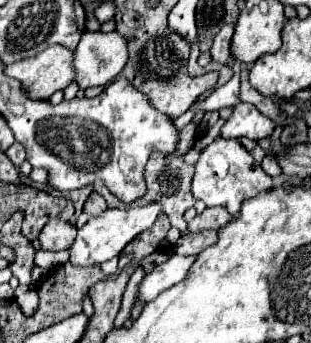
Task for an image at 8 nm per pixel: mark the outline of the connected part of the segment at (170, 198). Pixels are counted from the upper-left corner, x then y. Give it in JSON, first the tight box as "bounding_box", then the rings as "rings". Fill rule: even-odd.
{"bounding_box":[94,153,196,235],"rings":[[[154,153],[154,155],[150,157],[150,161],[146,163],[146,169],[144,169],[146,195],[142,195],[142,197],[136,199],[134,203],[122,203],[122,201],[118,201],[118,197],[112,195],[102,181],[96,181],[96,183],[94,183],[94,191],[100,193],[100,195],[106,199],[108,207],[120,207],[120,209],[130,209],[130,207],[146,205],[146,203],[150,203],[150,201],[160,201],[160,203],[162,203],[162,211],[164,211],[164,213],[168,215],[168,219],[170,219],[170,225],[176,227],[176,229],[180,229],[182,235],[188,235],[188,223],[186,223],[186,219],[184,219],[184,213],[186,213],[190,207],[194,207],[194,203],[196,203],[196,199],[194,199],[194,195],[192,195],[192,191],[190,191],[190,181],[192,181],[192,177],[194,177],[194,167],[192,167],[192,165],[186,165],[186,163],[182,161],[182,157],[176,157],[172,163],[166,165],[166,163],[164,163],[164,155]]]}

